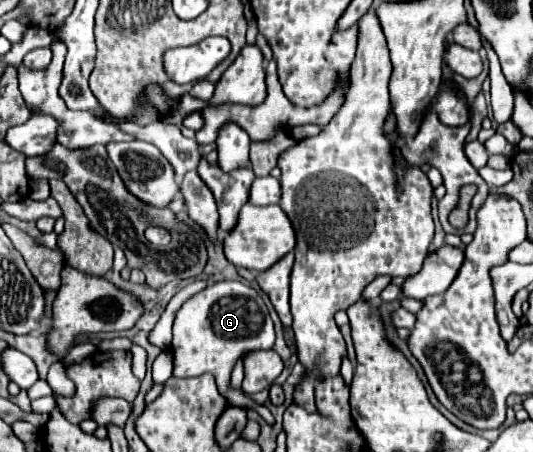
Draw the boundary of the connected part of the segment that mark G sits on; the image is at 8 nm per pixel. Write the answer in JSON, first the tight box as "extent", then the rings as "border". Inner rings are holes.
{"extent":[169,280,275,406],"border":[[[239,280],[215,282],[197,292],[177,310],[173,320],[173,340],[169,352],[173,354],[173,376],[193,378],[211,372],[217,380],[219,394],[231,406],[245,406],[245,392],[231,388],[231,370],[245,350],[269,350],[275,344],[273,320],[269,318],[263,298]]]}

